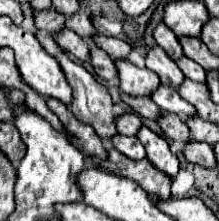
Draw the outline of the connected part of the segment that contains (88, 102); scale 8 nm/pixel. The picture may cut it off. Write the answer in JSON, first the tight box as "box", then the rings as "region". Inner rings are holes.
{"box":[36,33,118,139],"region":[[[36,33],[36,37],[38,37],[38,41],[42,43],[42,47],[44,47],[52,57],[58,59],[58,63],[62,65],[62,69],[64,69],[64,73],[66,73],[66,79],[68,79],[70,87],[74,89],[74,99],[72,99],[72,103],[70,103],[70,111],[76,115],[78,121],[92,125],[92,127],[96,129],[96,133],[98,133],[102,139],[112,139],[112,135],[118,133],[118,131],[116,131],[116,119],[118,119],[118,115],[114,113],[114,103],[112,103],[112,97],[110,97],[108,89],[106,89],[98,79],[94,79],[94,75],[90,75],[82,65],[76,65],[74,61],[70,61],[70,57],[56,45],[56,41],[54,41],[52,37],[44,37],[42,33]]]}

